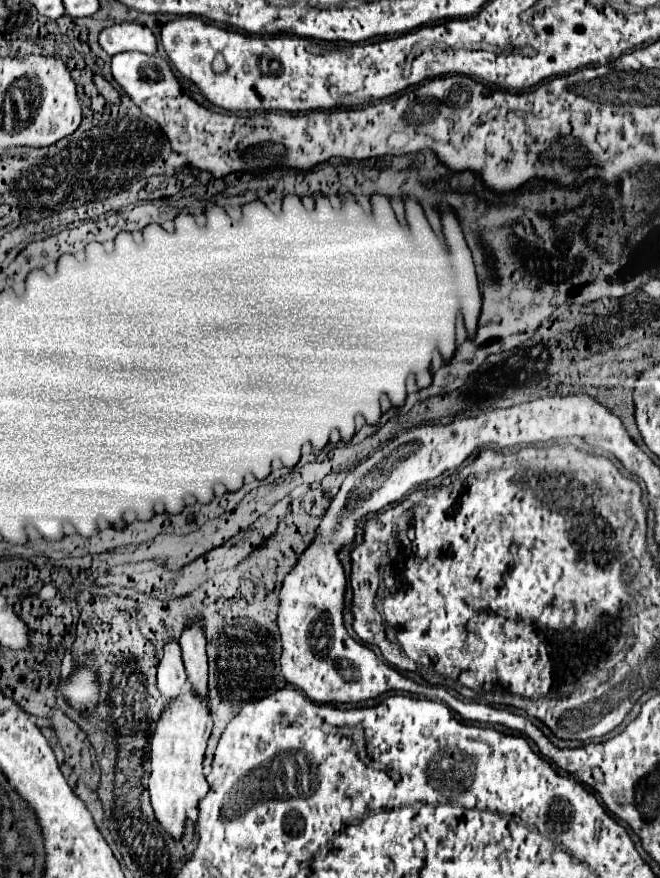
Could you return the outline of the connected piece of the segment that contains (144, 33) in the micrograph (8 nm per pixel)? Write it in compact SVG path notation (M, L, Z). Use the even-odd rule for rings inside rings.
M130 22L130 24L114 24L100 32L100 46L110 54L120 54L126 50L138 50L144 54L156 52L156 36L150 28Z

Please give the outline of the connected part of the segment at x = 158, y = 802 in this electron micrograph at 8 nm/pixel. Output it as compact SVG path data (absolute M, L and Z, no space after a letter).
M190 688L182 692L172 702L164 704L164 710L156 722L150 738L150 798L162 828L176 840L180 840L186 822L186 806L196 806L208 792L208 782L202 774L202 760L206 752L206 742L212 730L210 710Z

